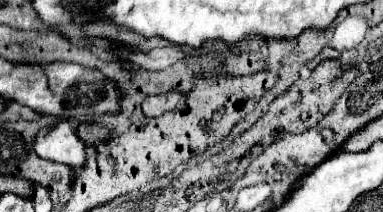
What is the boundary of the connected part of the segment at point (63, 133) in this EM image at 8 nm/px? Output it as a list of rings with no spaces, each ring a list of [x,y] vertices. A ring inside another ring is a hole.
[[[67,120],[51,130],[41,130],[35,140],[35,152],[45,160],[63,162],[71,168],[81,168],[87,162],[87,146]]]

